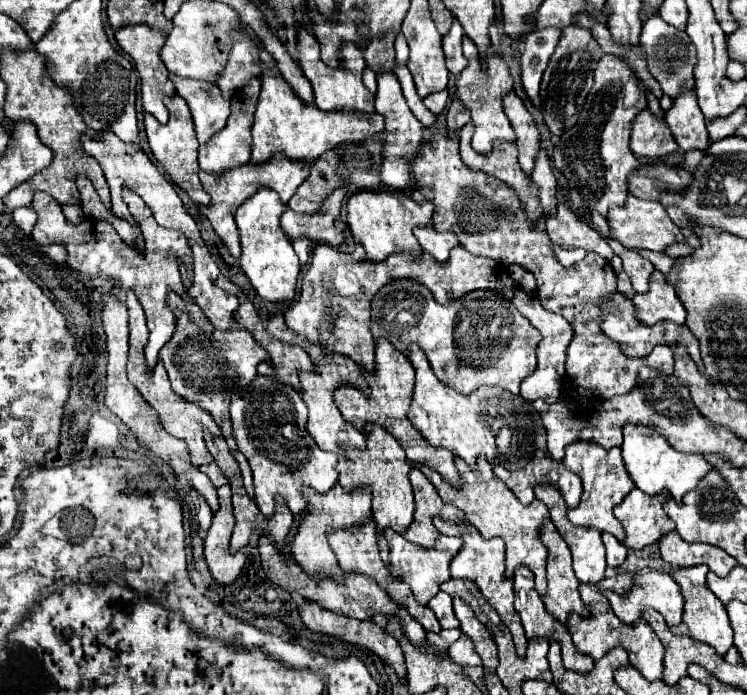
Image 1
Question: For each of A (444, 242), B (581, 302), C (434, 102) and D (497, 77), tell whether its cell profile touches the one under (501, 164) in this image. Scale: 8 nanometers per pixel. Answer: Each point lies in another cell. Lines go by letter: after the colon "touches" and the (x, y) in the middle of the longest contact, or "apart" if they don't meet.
A: apart
B: touches (494, 178)
C: apart
D: touches (492, 145)

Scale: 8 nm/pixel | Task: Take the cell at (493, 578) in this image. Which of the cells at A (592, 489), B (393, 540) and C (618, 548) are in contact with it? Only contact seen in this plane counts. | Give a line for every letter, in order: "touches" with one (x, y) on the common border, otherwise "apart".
A: apart
B: touches (457, 552)
C: apart

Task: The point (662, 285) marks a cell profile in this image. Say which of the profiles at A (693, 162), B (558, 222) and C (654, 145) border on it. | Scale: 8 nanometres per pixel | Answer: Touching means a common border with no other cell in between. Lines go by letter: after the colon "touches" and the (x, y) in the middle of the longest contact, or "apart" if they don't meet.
A: apart
B: apart
C: apart

